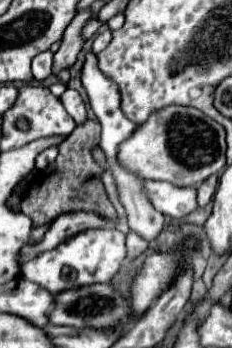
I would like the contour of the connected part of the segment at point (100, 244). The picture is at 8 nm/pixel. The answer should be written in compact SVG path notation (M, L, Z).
M87 229L77 233L57 245L51 251L39 253L35 259L27 261L21 267L21 277L33 281L47 289L49 293L61 293L61 289L93 283L109 283L121 269L123 259L127 257L125 235L117 229Z

